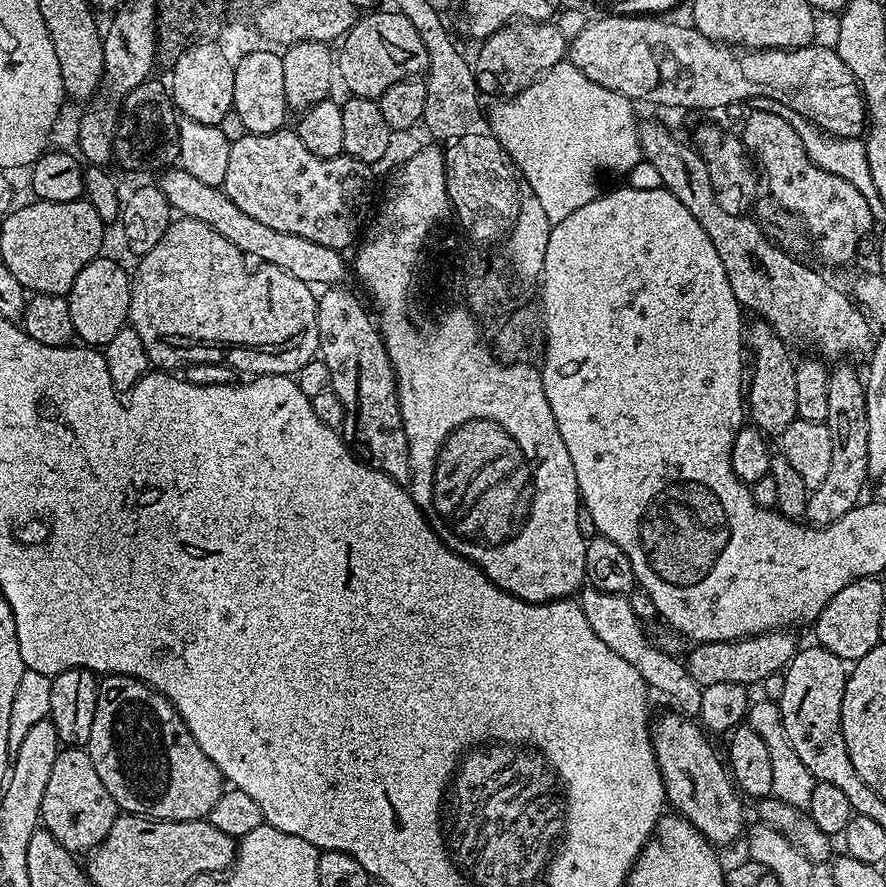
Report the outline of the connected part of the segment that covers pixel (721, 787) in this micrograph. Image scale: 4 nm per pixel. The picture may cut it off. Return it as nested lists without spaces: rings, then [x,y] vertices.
[[[668,710],[665,716],[657,720],[655,717],[651,730],[667,803],[671,807],[673,804],[676,807],[673,809],[689,820],[713,846],[732,844],[740,835],[743,837],[745,801],[730,779],[725,761],[716,757],[705,729],[695,719]]]

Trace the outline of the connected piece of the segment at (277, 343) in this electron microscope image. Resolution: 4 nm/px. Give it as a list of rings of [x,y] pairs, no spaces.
[[[189,216],[173,219],[166,234],[162,234],[162,238],[158,238],[158,246],[154,246],[154,250],[139,257],[137,264],[140,265],[137,266],[136,272],[134,268],[132,301],[128,319],[130,326],[134,330],[138,330],[138,338],[142,338],[142,346],[146,346],[149,365],[160,370],[180,370],[189,364],[227,365],[226,363],[228,363],[230,367],[237,368],[240,372],[249,372],[249,377],[255,378],[257,376],[292,376],[312,360],[317,359],[320,351],[318,310],[316,309],[318,296],[313,285],[298,282],[298,278],[286,274],[286,270],[278,270],[278,266],[270,266],[270,262],[262,262],[258,258],[238,250],[238,246],[234,246],[234,242],[226,242],[226,238],[222,238],[222,234],[218,234],[218,230],[210,230],[210,226],[206,226],[206,222],[198,222]]]

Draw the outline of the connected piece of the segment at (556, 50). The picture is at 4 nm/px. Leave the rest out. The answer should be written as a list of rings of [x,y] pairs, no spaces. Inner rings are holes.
[[[513,22],[499,28],[492,36],[479,45],[480,53],[474,58],[474,69],[477,86],[485,97],[500,96],[496,98],[511,98],[517,96],[526,86],[533,84],[539,76],[549,72],[553,66],[565,59],[570,47],[569,41],[556,28],[552,22]]]

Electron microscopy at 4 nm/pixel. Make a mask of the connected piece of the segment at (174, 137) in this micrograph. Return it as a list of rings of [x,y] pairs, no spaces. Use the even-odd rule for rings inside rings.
[[[156,78],[143,80],[130,94],[126,94],[120,105],[120,124],[114,138],[114,160],[118,165],[140,172],[143,168],[167,169],[180,158],[178,150],[178,130],[181,117],[172,101],[172,93],[156,81]]]

